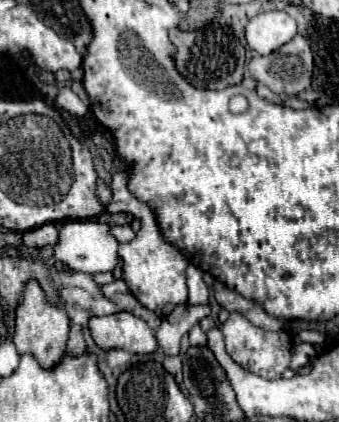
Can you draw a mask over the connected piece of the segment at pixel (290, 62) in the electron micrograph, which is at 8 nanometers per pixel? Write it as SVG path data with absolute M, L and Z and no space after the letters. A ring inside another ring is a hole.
M303 34L283 44L267 56L255 56L249 62L251 76L277 94L295 96L311 86L313 54Z

